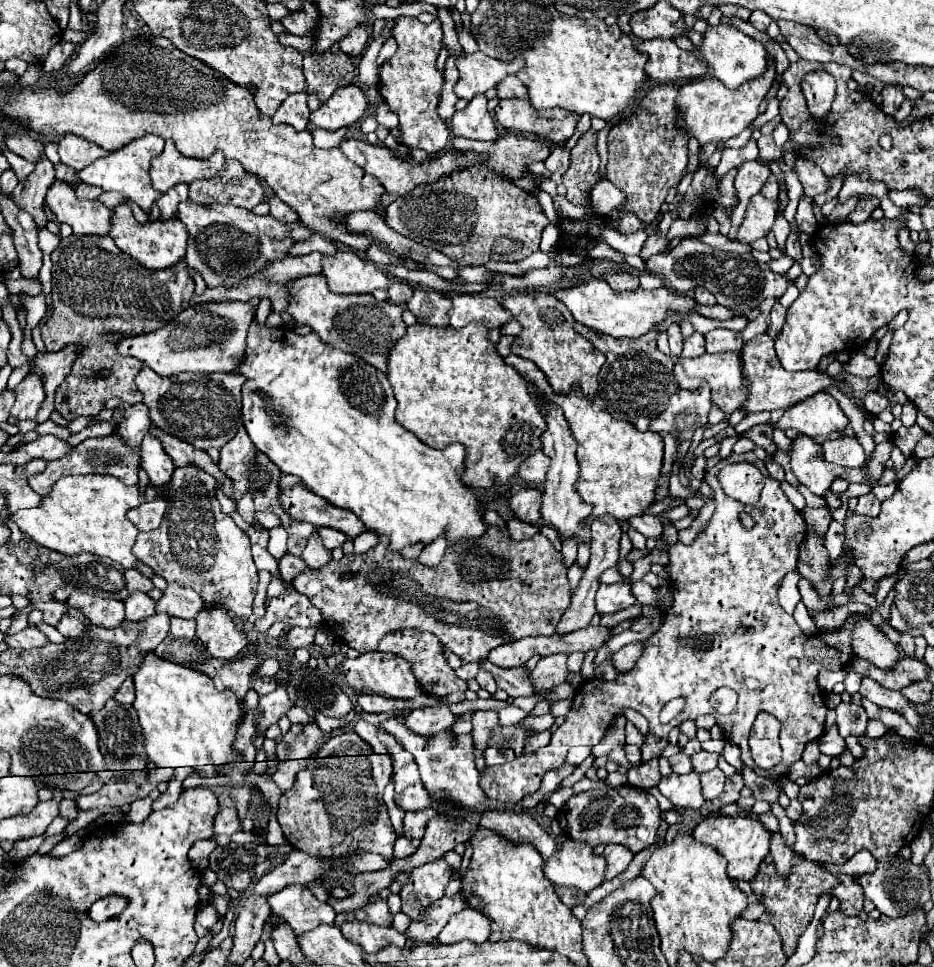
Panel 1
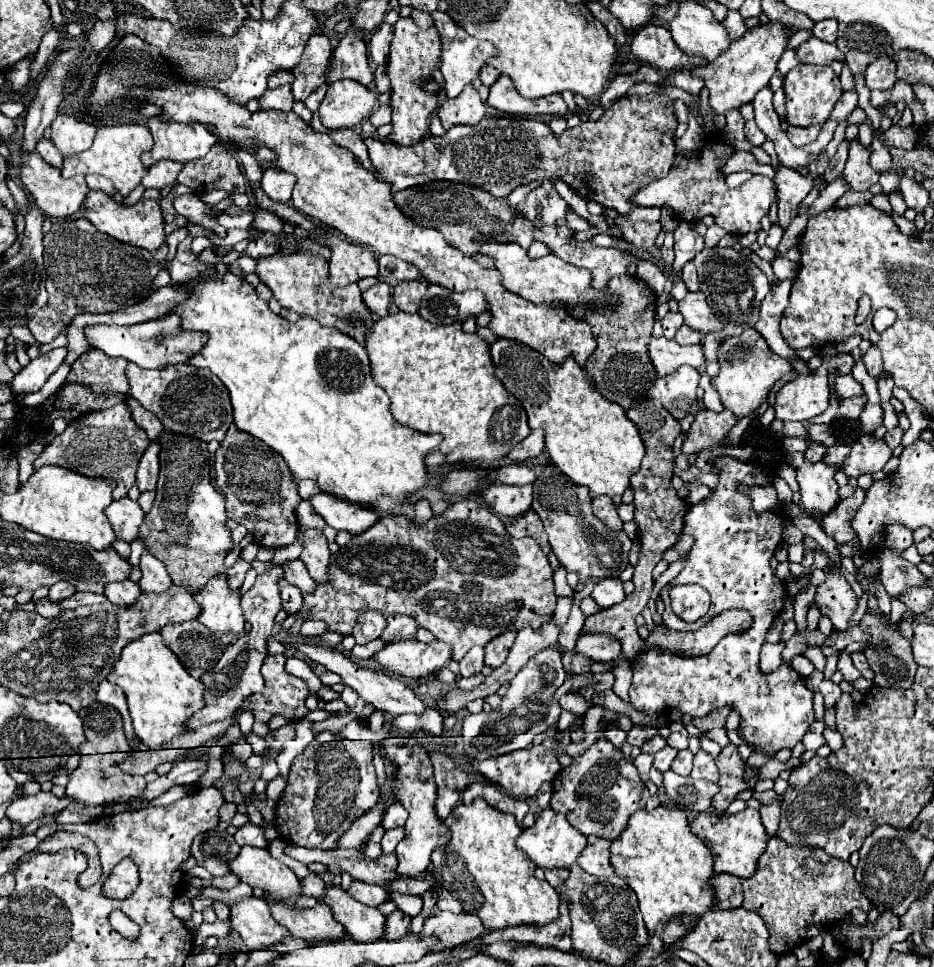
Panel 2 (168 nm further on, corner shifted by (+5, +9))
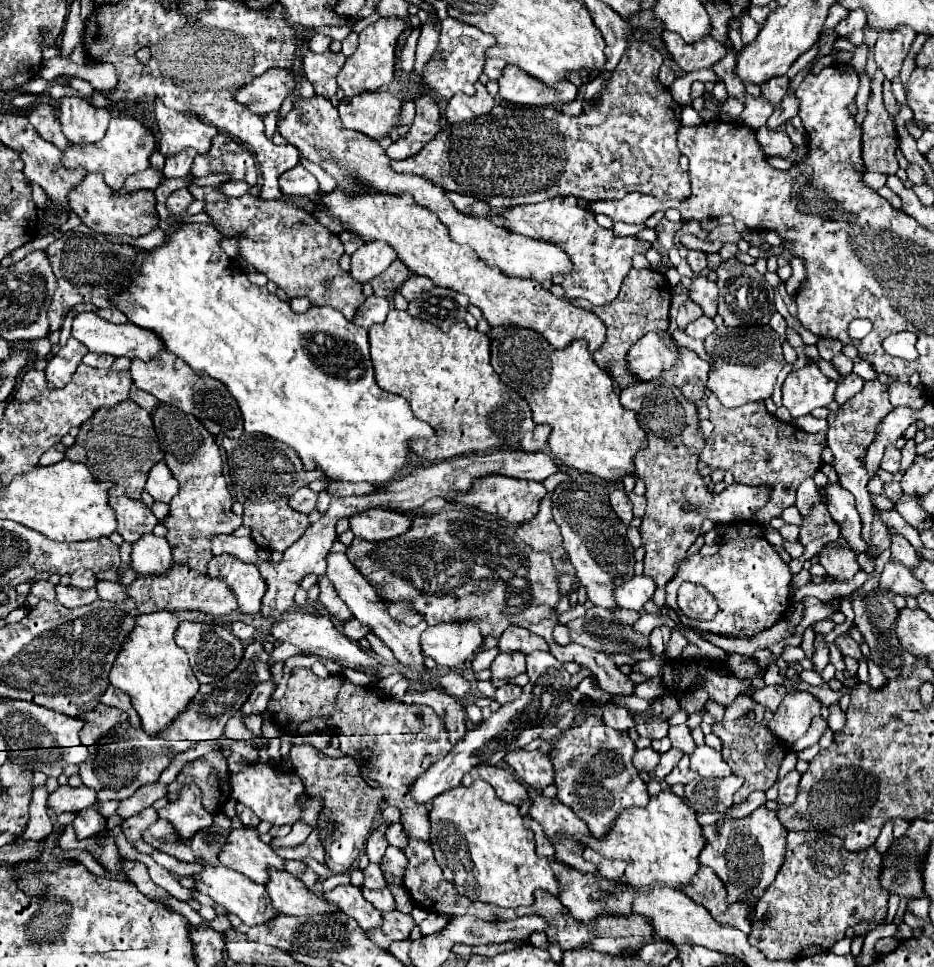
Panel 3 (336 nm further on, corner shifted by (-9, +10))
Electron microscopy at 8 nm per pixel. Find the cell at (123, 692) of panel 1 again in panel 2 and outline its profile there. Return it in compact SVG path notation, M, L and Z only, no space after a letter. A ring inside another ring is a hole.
M102 681L96 689L96 701L102 703L102 705L108 705L108 707L114 707L116 711L120 711L122 719L124 719L124 731L126 731L126 737L130 741L136 741L136 735L134 735L134 729L132 729L132 723L130 723L130 713L128 713L128 707L126 707L126 695L124 691L118 687L118 685L112 685L110 681Z

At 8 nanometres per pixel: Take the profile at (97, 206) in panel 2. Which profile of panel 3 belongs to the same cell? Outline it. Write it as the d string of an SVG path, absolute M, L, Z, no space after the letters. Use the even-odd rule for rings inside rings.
M86 174L82 186L76 186L70 192L70 210L94 232L112 234L112 236L132 236L140 238L158 228L158 212L156 212L156 198L152 190L138 190L136 194L118 196L110 186L106 186L102 174Z

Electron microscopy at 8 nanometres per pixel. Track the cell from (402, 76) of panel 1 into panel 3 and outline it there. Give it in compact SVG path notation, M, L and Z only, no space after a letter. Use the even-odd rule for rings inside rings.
M424 94L418 100L414 100L414 104L416 104L416 118L412 128L408 130L406 136L400 136L386 150L386 154L392 160L402 160L418 154L440 130L440 110L438 104L432 100L432 96Z

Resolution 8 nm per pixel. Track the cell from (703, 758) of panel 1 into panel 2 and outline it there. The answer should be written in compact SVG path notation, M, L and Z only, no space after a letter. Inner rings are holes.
M684 749L676 755L676 759L672 761L672 771L678 773L678 775L690 775L690 769L692 769L692 757L694 753L690 749Z

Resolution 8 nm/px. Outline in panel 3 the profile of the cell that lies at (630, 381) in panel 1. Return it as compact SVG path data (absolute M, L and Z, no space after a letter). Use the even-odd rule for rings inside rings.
M632 268L632 270L628 272L628 276L624 278L622 288L620 288L620 294L616 296L616 300L612 300L610 304L600 306L600 308L591 305L588 301L583 299L567 298L560 285L553 284L550 291L560 299L567 299L576 306L592 310L592 312L594 312L594 314L606 324L606 342L604 342L604 344L592 354L592 356L594 356L594 362L596 362L602 370L606 370L606 372L612 376L612 380L614 380L620 388L626 388L626 386L638 384L640 378L634 376L634 374L628 370L628 360L626 360L626 356L628 356L628 350L630 350L630 348L632 348L632 346L634 346L644 334L648 334L648 332L658 332L658 330L666 330L666 326L668 326L668 310L670 310L670 298L672 298L672 292L670 292L670 286L668 286L664 274L662 274L662 272L656 272L656 270L650 270L650 268L646 268L646 270L636 270L636 268Z

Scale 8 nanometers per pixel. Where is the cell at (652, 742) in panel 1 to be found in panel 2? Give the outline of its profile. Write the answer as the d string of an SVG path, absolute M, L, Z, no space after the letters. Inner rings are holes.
M632 727L628 731L628 737L626 741L632 745L632 747L642 747L648 739L652 739L654 735L658 733L656 727Z

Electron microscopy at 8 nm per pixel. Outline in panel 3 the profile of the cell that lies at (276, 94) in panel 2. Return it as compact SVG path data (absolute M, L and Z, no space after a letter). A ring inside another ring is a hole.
M268 70L260 78L254 78L250 86L238 90L236 100L246 104L254 114L266 114L278 110L282 102L296 96L298 82L290 70Z

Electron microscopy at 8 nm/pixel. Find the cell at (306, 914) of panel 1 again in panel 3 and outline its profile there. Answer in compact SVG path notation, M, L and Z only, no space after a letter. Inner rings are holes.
M254 828L232 830L226 848L222 848L220 862L226 868L248 876L256 884L266 884L270 880L270 868L284 870L286 864L286 860L280 858L270 844L258 838Z

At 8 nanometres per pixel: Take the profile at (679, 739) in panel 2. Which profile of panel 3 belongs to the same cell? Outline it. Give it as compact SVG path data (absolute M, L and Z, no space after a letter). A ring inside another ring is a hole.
M680 724L680 726L670 726L670 732L668 732L668 738L672 740L672 746L682 750L684 754L692 754L694 748L696 748L696 742L692 740L692 734L690 734L690 728L686 724Z

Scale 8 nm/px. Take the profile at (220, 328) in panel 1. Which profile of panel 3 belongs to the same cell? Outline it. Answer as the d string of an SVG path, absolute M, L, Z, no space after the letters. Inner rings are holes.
M82 312L74 318L72 324L72 336L80 340L90 352L106 352L112 356L126 356L126 358L138 358L144 362L150 362L158 358L158 354L164 350L164 342L156 332L150 332L146 328L140 328L132 322L126 324L112 324L94 312Z

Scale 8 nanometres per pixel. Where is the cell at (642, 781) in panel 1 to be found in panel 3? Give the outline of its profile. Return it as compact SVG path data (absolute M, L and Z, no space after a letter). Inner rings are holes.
M652 748L636 750L636 754L634 754L634 764L638 766L640 772L648 772L648 774L652 774L654 768L658 766L658 762L660 762L660 754L654 752Z

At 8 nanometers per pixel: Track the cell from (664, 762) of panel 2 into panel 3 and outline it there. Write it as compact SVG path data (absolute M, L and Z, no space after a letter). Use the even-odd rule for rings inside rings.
M670 748L668 752L664 752L662 754L662 760L660 760L660 764L656 766L656 770L654 770L654 774L656 774L656 778L664 778L666 774L670 774L672 772L672 768L676 768L676 764L680 762L680 758L682 758L684 754L682 754L682 750L678 750L678 748Z

